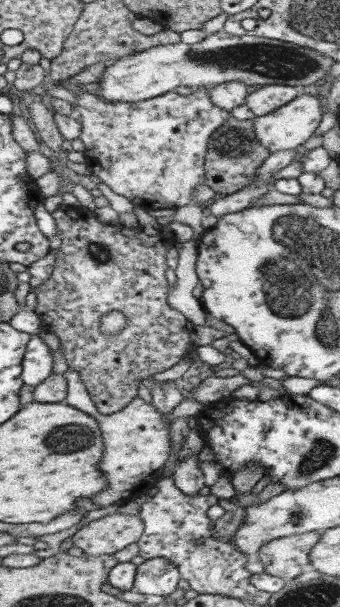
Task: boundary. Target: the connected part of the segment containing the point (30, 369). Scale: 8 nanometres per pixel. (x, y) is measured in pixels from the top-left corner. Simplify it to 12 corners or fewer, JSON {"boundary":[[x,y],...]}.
{"boundary":[[32,335],[21,378],[36,386],[53,374],[52,350]]}

